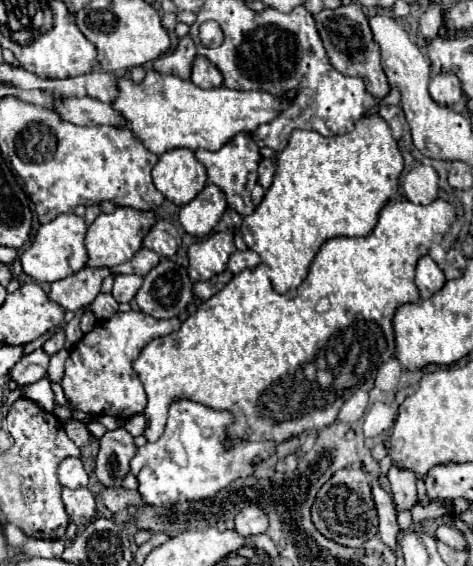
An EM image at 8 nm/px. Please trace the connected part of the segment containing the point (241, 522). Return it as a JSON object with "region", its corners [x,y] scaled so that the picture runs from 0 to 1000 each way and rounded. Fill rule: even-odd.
{"region":[[[520,894],[516,901],[507,901],[495,915],[499,922],[499,940],[507,947],[537,947],[537,943],[554,943],[567,933],[567,908],[545,898],[545,894]]]}

